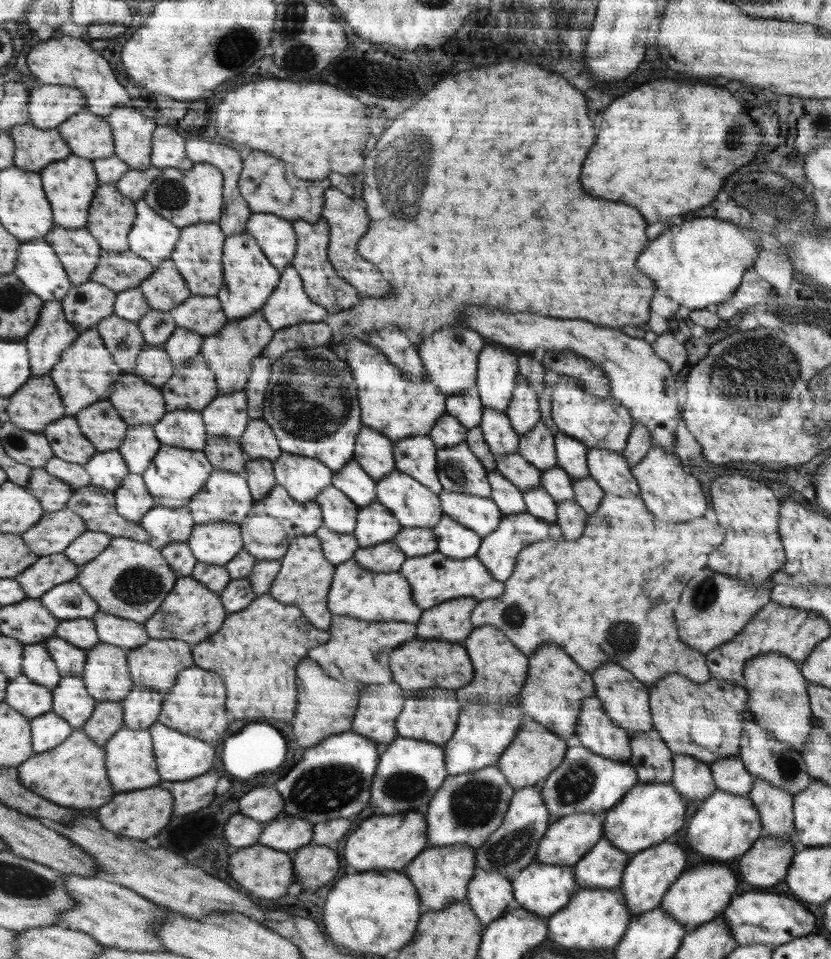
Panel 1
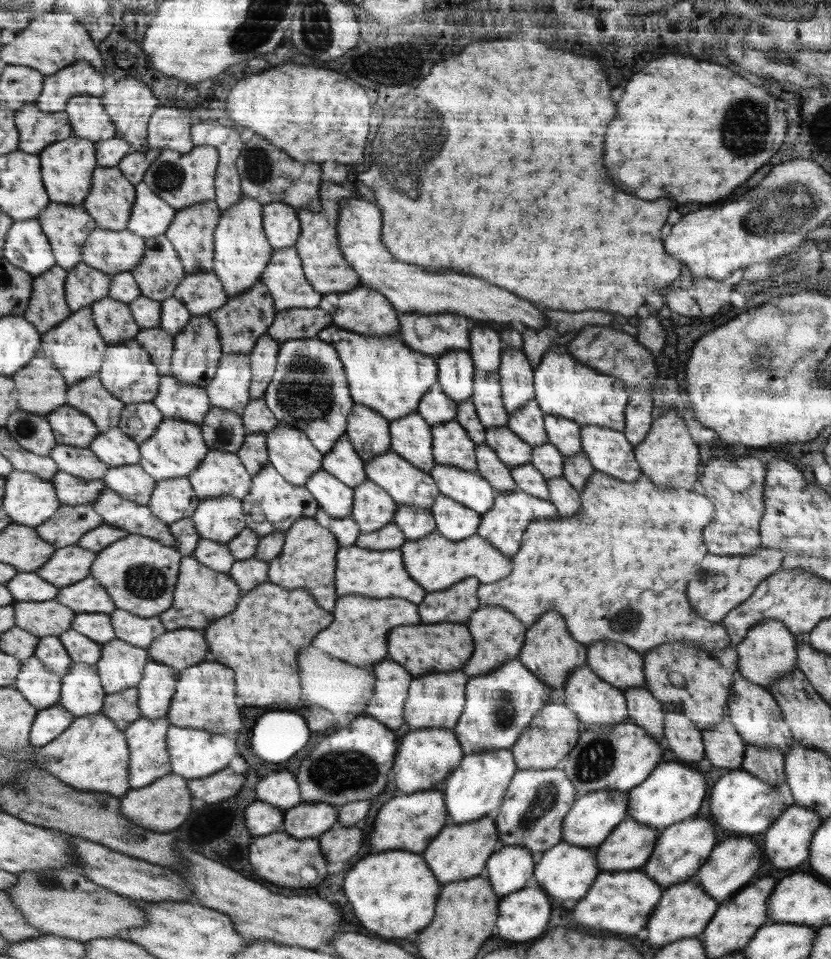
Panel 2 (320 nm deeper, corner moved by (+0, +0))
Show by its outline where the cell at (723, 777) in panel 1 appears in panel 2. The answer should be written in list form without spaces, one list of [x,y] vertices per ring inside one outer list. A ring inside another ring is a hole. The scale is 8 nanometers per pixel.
[[[726,714],[722,721],[701,732],[705,758],[723,773],[738,770],[743,763],[746,744],[738,736],[730,717]]]

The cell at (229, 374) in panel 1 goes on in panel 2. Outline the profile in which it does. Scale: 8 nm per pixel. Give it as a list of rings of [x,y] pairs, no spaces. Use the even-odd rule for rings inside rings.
[[[260,280],[246,292],[229,298],[224,306],[211,310],[208,314],[216,322],[223,354],[248,355],[258,338],[266,335],[270,326],[274,324],[278,310],[276,310],[275,301],[269,293],[267,284]]]

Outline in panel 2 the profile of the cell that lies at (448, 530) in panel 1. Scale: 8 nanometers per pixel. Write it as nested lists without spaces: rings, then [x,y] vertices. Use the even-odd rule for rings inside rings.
[[[438,493],[429,508],[436,530],[452,540],[464,540],[477,532],[481,515],[463,504]]]

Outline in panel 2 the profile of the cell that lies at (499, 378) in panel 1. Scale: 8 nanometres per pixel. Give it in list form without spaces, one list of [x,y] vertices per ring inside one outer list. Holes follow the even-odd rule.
[[[490,328],[472,330],[469,353],[476,369],[497,372],[500,366],[500,352],[502,352],[502,342],[498,332]]]

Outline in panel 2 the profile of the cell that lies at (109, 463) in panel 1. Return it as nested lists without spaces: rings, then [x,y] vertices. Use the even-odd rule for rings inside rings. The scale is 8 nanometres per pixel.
[[[120,426],[99,432],[89,444],[89,449],[109,468],[139,462],[139,444],[122,432]]]

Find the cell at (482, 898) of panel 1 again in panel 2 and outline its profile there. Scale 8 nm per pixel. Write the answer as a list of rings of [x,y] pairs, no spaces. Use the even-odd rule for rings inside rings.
[[[504,846],[490,858],[484,875],[493,884],[496,894],[504,898],[526,888],[535,876],[531,850],[523,846]]]

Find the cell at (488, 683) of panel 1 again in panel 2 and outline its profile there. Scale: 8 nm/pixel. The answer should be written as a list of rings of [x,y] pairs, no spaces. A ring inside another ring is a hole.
[[[479,605],[471,616],[468,630],[473,638],[474,650],[472,656],[462,666],[461,671],[464,674],[469,678],[484,676],[498,670],[506,661],[519,658],[519,652],[524,646],[526,628],[514,614],[500,606]]]

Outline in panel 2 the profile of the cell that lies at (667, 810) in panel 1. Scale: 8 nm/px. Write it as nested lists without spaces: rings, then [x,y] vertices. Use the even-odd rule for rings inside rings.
[[[668,761],[658,764],[644,782],[630,789],[626,795],[629,798],[626,810],[628,819],[662,830],[698,812],[706,796],[706,778],[696,766]]]

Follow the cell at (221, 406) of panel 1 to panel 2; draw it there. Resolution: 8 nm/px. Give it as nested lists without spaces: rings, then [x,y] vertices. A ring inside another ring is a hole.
[[[223,355],[213,379],[205,390],[212,407],[234,411],[241,416],[250,397],[249,355]]]

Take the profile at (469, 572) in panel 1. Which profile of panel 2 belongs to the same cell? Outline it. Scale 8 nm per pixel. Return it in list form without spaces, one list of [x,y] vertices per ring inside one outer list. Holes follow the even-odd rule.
[[[434,529],[416,540],[406,540],[400,549],[404,562],[408,562],[408,570],[412,570],[412,578],[416,578],[420,586],[428,586],[428,592],[450,589],[466,577],[476,577],[480,584],[490,584],[506,578],[513,569],[511,557],[477,533],[464,540],[452,540]]]

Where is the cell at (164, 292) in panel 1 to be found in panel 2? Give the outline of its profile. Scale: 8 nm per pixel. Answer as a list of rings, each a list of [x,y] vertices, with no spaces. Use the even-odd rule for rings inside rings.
[[[165,235],[147,238],[143,261],[129,273],[138,283],[141,295],[161,303],[174,296],[186,276],[182,260]]]

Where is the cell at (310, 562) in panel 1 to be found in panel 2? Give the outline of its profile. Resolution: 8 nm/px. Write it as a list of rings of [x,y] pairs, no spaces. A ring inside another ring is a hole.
[[[314,517],[298,519],[284,533],[282,553],[270,562],[268,580],[284,588],[312,590],[312,594],[320,598],[320,606],[324,606],[324,610],[332,610],[336,602],[336,588],[334,588],[336,552],[340,548],[337,538],[330,529],[316,522]]]

